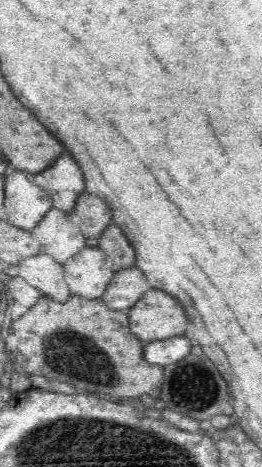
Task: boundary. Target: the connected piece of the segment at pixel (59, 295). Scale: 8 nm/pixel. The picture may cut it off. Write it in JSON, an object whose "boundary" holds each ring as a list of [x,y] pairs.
{"boundary":[[[43,251],[19,262],[18,275],[33,287],[40,289],[43,296],[59,303],[65,303],[71,296],[63,266]]]}

